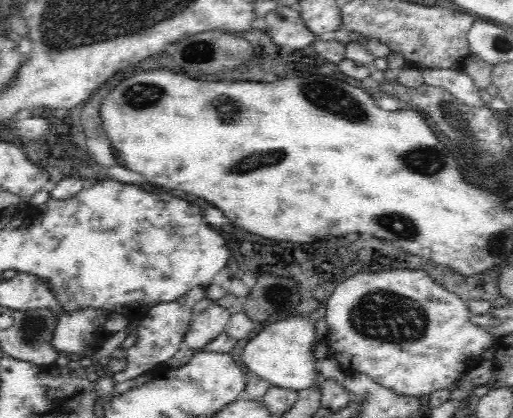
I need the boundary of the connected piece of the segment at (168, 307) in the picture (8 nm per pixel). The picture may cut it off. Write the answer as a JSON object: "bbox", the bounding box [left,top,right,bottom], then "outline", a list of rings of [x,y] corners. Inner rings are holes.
{"bbox":[113,285,209,383],"outline":[[[197,285],[191,288],[191,292],[187,292],[180,296],[178,300],[172,302],[160,303],[153,306],[147,313],[143,320],[139,320],[139,327],[137,328],[137,338],[135,344],[131,348],[124,350],[126,366],[123,373],[117,374],[113,379],[117,383],[139,380],[145,374],[160,363],[166,363],[171,360],[184,342],[187,330],[190,323],[194,320],[195,315],[193,308],[207,296],[209,285]]]}

